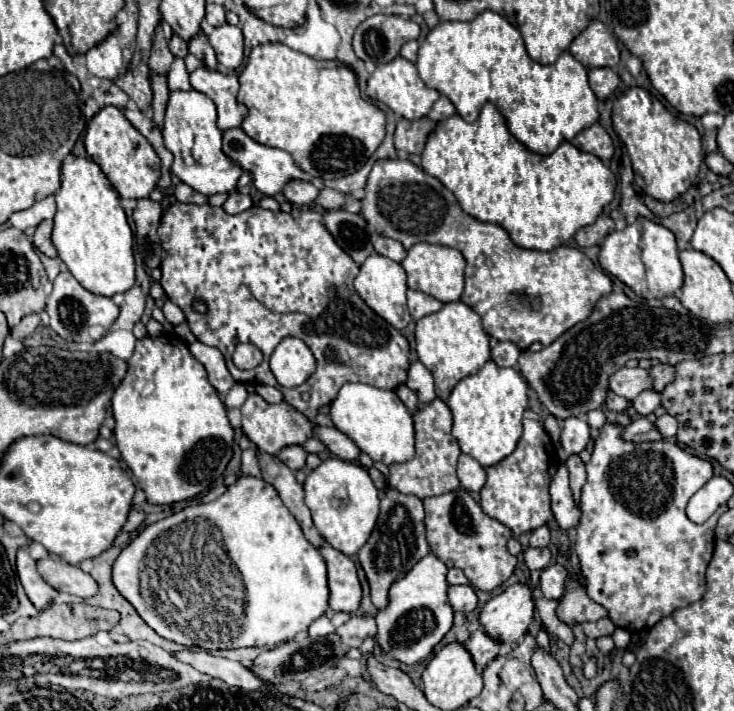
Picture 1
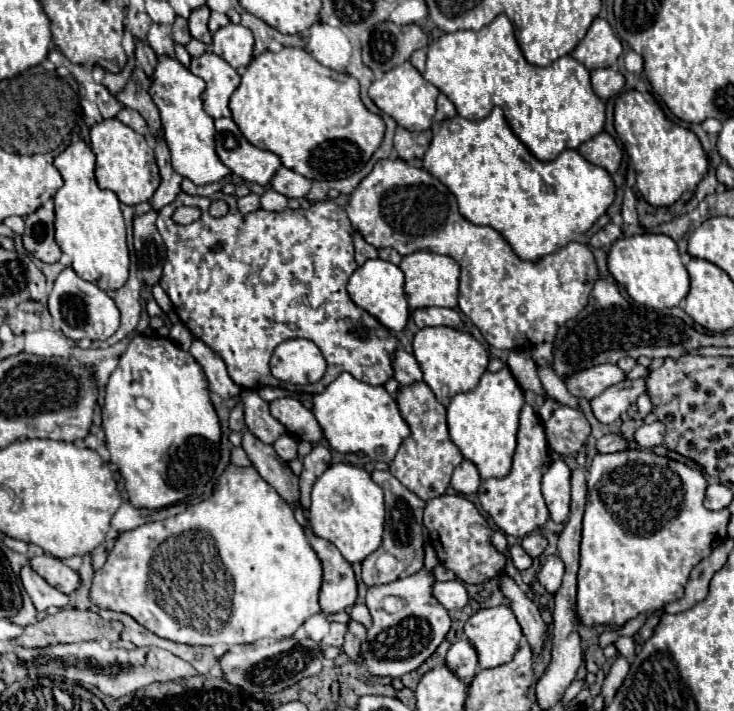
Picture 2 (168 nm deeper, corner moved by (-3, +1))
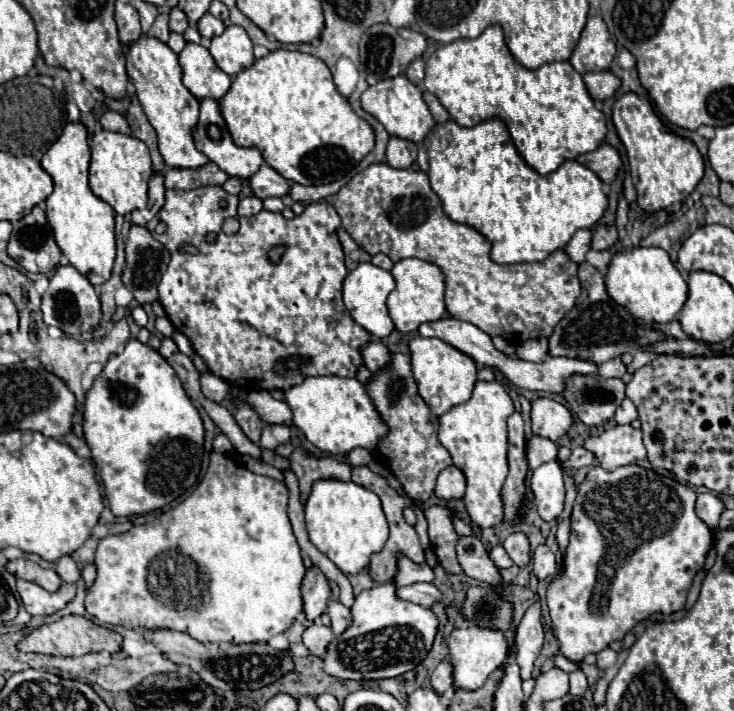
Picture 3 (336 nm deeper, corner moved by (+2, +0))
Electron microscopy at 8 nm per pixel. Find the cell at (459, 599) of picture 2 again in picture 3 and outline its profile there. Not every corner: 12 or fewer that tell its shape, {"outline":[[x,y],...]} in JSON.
{"outline":[[433,583],[407,585],[397,591],[405,601],[433,607],[443,591]]}

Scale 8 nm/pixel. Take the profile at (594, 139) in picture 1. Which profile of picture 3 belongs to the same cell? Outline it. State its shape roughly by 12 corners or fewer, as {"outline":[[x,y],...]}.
{"outline":[[601,143],[577,163],[595,171],[603,183],[615,179],[621,157]]}

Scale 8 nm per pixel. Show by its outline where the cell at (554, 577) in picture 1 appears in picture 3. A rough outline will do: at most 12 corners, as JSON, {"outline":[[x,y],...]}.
{"outline":[[547,545],[533,553],[533,573],[539,581],[557,575],[555,555]]}

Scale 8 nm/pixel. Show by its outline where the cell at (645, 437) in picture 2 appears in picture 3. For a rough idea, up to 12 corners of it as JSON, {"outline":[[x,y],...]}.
{"outline":[[615,425],[587,439],[605,469],[647,455],[641,429]]}

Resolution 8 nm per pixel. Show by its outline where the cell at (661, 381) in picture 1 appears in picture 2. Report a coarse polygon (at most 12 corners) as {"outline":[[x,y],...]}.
{"outline":[[644,378],[622,380],[590,400],[600,424],[612,424],[646,392]]}

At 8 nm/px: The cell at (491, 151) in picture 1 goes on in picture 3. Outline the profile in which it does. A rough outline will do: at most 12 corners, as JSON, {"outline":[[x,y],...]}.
{"outline":[[503,119],[419,143],[453,221],[503,265],[543,261],[607,209],[577,161],[539,175]]}

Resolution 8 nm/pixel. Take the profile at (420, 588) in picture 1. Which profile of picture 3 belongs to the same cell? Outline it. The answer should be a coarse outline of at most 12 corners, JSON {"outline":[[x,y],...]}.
{"outline":[[393,581],[361,591],[325,673],[387,679],[431,651],[439,619]]}

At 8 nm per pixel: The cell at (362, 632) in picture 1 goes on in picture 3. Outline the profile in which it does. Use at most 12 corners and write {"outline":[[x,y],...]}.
{"outline":[[309,625],[303,633],[305,647],[323,657],[333,641],[331,627]]}

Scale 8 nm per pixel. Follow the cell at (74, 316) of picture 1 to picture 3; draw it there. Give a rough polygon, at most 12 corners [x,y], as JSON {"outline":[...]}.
{"outline":[[57,267],[43,295],[45,325],[93,331],[101,301],[87,277]]}

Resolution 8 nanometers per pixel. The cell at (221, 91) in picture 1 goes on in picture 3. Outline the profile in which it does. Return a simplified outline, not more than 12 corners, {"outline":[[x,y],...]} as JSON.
{"outline":[[203,45],[179,53],[185,87],[199,99],[221,101],[231,87]]}

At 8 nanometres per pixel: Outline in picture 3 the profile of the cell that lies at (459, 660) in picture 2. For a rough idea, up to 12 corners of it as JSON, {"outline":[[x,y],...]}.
{"outline":[[449,659],[435,667],[431,687],[439,695],[453,687],[453,665]]}

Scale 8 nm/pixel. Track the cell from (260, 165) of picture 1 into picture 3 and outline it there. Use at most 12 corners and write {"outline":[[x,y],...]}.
{"outline":[[201,101],[193,135],[201,153],[225,173],[253,177],[265,163],[237,147],[217,101]]}

